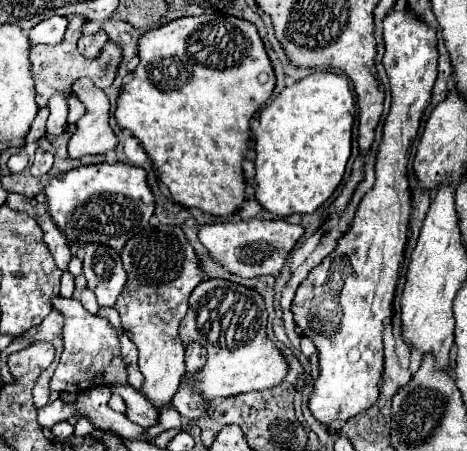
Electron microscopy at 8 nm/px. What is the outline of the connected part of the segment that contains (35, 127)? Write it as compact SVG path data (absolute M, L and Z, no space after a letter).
M46 108L38 110L36 120L34 120L34 124L30 126L30 130L28 130L26 138L24 138L24 144L34 144L46 134L46 118L48 118L48 110Z

